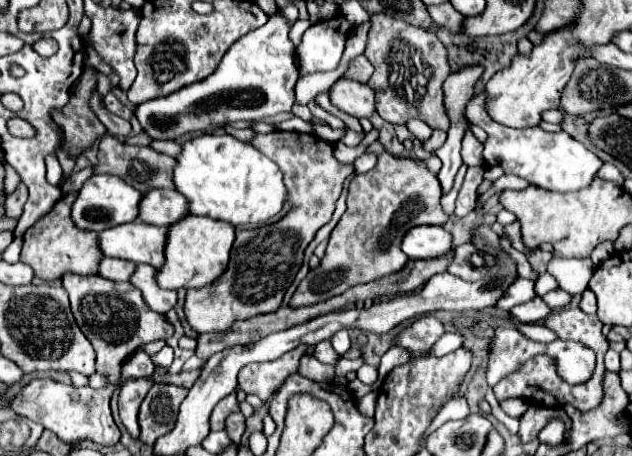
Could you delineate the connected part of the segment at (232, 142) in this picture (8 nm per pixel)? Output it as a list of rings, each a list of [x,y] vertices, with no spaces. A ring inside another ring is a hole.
[[[199,135],[187,143],[183,143],[183,151],[177,157],[175,167],[175,187],[179,193],[183,193],[189,199],[189,207],[193,215],[205,215],[211,219],[227,221],[231,225],[259,225],[275,217],[285,201],[287,201],[287,189],[283,183],[283,173],[279,167],[267,159],[261,151],[257,151],[253,145],[243,143],[235,139],[233,135]]]

